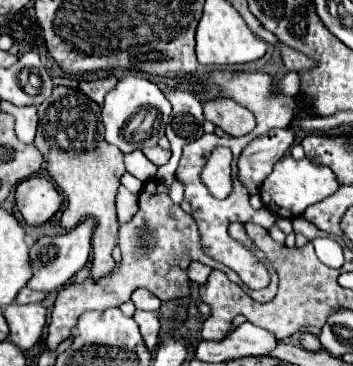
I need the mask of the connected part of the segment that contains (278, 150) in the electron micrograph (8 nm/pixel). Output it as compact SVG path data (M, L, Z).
M293 127L271 129L267 135L255 137L239 157L239 179L249 189L251 195L259 193L263 179L273 171L273 165L287 153L293 145Z

